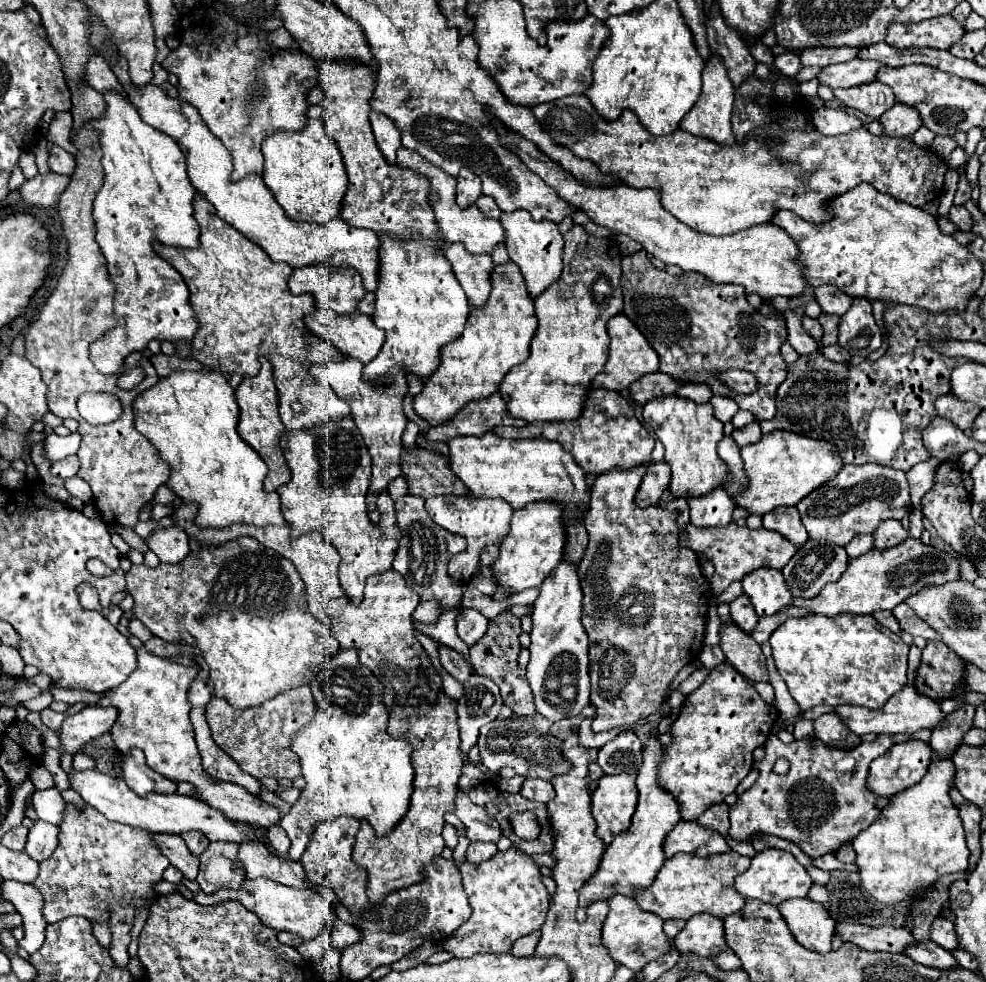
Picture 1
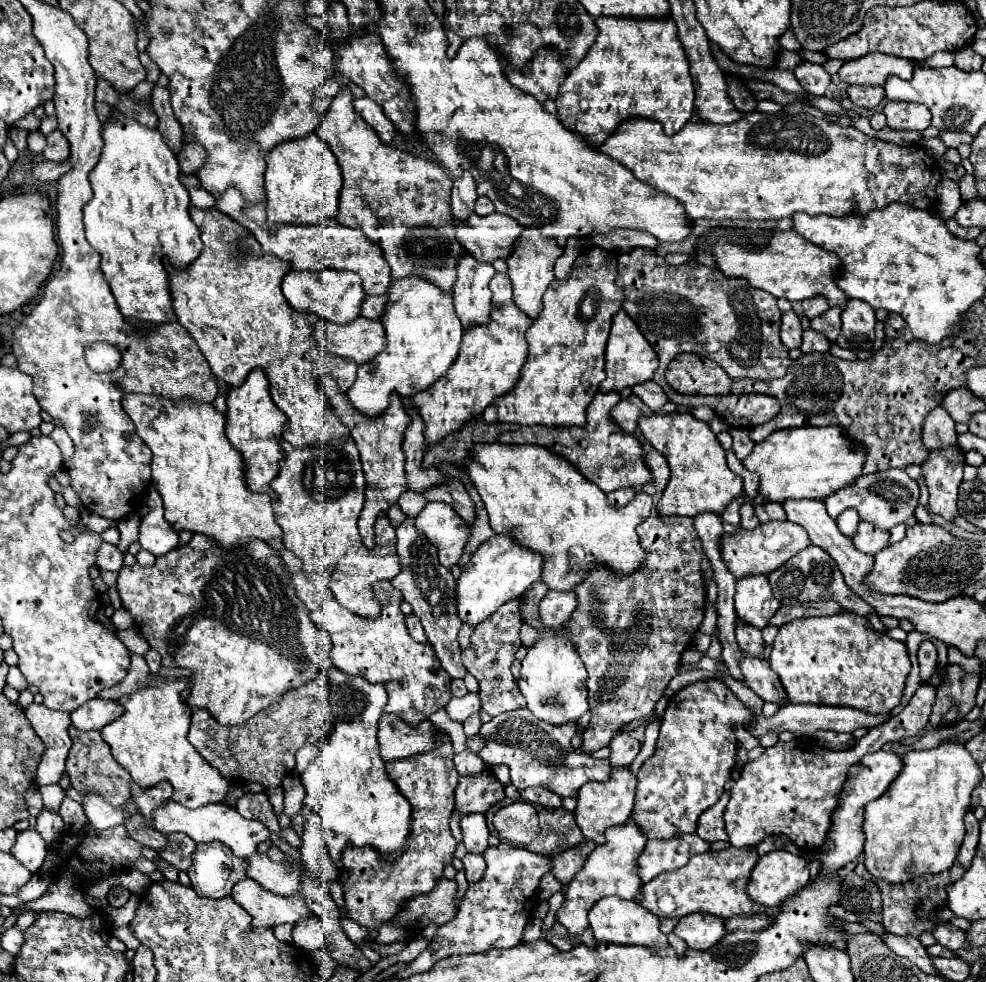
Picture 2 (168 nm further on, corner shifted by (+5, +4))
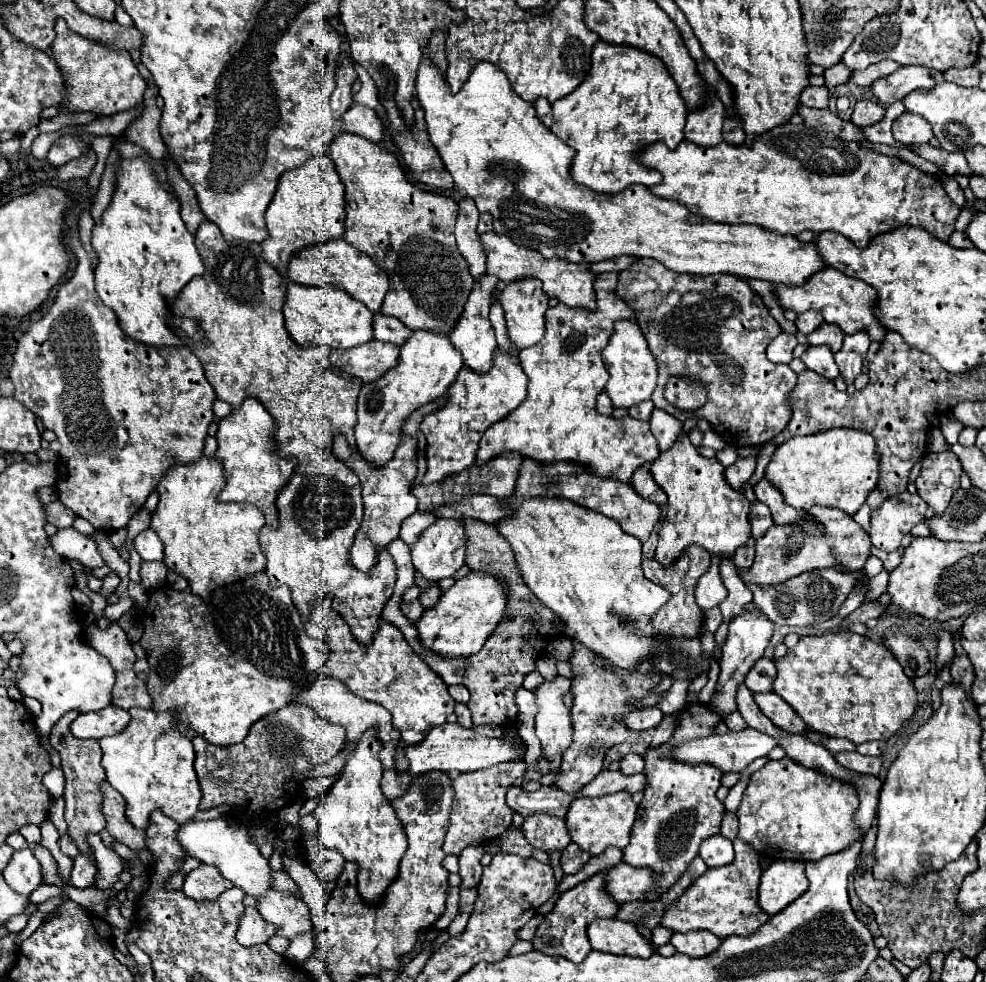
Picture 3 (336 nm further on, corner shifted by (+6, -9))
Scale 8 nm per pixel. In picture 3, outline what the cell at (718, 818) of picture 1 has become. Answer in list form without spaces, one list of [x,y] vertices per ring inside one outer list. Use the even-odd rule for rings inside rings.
[[[723,835],[709,837],[709,841],[705,841],[701,845],[699,857],[705,861],[707,867],[723,867],[723,865],[729,865],[735,859],[733,843],[727,837],[723,837]]]

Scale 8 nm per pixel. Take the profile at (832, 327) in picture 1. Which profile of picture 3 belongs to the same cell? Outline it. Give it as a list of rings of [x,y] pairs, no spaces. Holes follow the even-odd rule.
[[[823,323],[819,329],[815,329],[813,333],[807,335],[807,341],[809,345],[829,345],[833,353],[837,353],[841,349],[841,343],[843,343],[843,331],[837,327],[837,325],[829,325],[829,323]]]

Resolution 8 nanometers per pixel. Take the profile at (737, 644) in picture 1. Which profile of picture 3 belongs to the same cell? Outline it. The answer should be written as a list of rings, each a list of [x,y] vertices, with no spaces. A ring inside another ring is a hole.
[[[759,693],[755,695],[755,703],[779,729],[797,735],[807,733],[807,725],[803,723],[803,719],[799,719],[799,715],[777,693]]]

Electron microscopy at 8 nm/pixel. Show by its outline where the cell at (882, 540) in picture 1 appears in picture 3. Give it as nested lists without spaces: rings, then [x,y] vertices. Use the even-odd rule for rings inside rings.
[[[813,507],[803,511],[803,517],[807,519],[799,525],[773,525],[755,541],[755,563],[741,575],[745,581],[757,585],[779,585],[811,569],[827,569],[835,565],[841,565],[845,571],[863,569],[871,541],[851,515],[833,507]]]

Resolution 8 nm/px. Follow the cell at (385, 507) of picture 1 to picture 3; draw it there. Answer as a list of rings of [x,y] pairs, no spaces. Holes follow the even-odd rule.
[[[293,475],[277,497],[277,511],[277,529],[265,525],[259,531],[261,553],[267,559],[265,573],[269,577],[269,585],[287,585],[303,619],[309,619],[313,609],[311,603],[329,595],[333,609],[347,621],[353,637],[361,645],[371,643],[373,633],[379,629],[381,611],[393,595],[397,567],[387,551],[379,553],[377,565],[363,577],[357,577],[355,567],[351,567],[347,561],[349,547],[363,517],[361,489],[345,487],[331,477]]]

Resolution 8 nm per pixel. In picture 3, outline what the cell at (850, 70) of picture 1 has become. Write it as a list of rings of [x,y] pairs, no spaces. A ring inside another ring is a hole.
[[[919,65],[899,67],[895,73],[873,83],[873,91],[883,105],[891,105],[893,101],[903,99],[913,91],[931,91],[933,87],[935,79],[931,75],[931,69]]]

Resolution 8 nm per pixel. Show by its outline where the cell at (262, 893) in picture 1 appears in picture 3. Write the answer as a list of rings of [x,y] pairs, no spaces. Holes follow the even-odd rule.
[[[251,907],[245,909],[245,913],[239,921],[237,935],[235,935],[239,945],[243,945],[243,947],[261,945],[261,943],[267,943],[273,935],[275,935],[275,927],[267,925],[267,921],[263,921],[263,917],[259,915],[257,909],[251,909]]]

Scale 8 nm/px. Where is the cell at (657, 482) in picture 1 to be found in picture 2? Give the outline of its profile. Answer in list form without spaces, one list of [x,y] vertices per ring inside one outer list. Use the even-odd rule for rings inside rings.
[[[656,450],[646,454],[646,464],[648,464],[650,472],[652,472],[652,482],[648,482],[642,488],[642,492],[650,494],[650,496],[656,496],[666,488],[668,478],[670,478],[670,468],[668,468],[668,462],[664,460],[664,456],[660,452],[656,452]]]

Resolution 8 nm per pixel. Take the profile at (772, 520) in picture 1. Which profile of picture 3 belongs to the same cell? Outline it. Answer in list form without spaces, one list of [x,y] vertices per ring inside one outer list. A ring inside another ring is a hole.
[[[755,501],[751,503],[751,511],[749,511],[749,523],[751,523],[751,531],[753,531],[753,537],[759,539],[765,535],[765,531],[773,525],[773,517],[771,517],[771,511],[767,509],[767,505]]]

